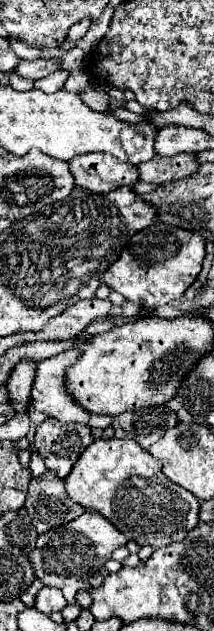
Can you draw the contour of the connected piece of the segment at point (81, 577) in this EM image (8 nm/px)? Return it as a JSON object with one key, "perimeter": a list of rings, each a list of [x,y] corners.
{"perimeter":[[[85,511],[81,517],[73,519],[67,525],[61,525],[57,529],[51,529],[37,537],[37,547],[31,551],[29,559],[35,567],[37,579],[43,581],[47,587],[61,589],[65,599],[69,603],[75,601],[75,593],[79,589],[89,589],[89,577],[99,573],[99,569],[111,559],[111,553],[117,547],[123,547],[127,543],[127,537],[113,527],[103,515],[95,511]]]}

